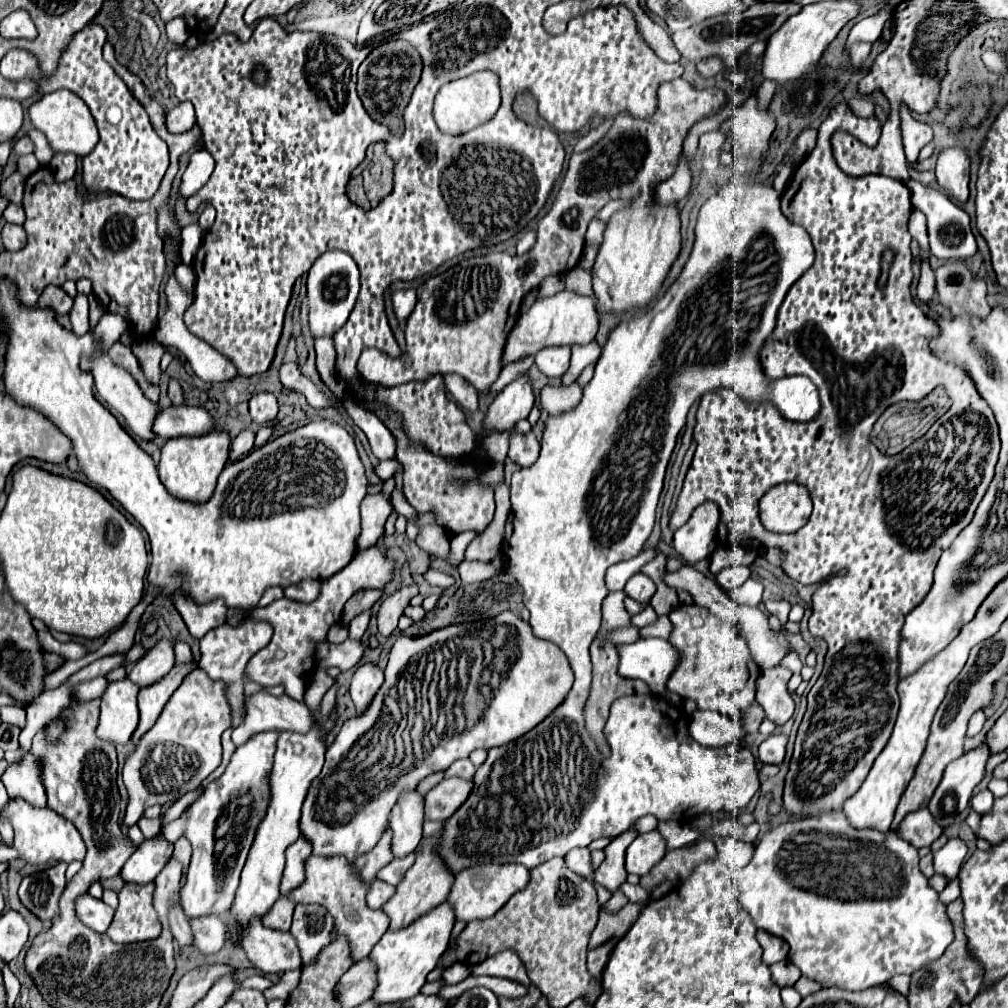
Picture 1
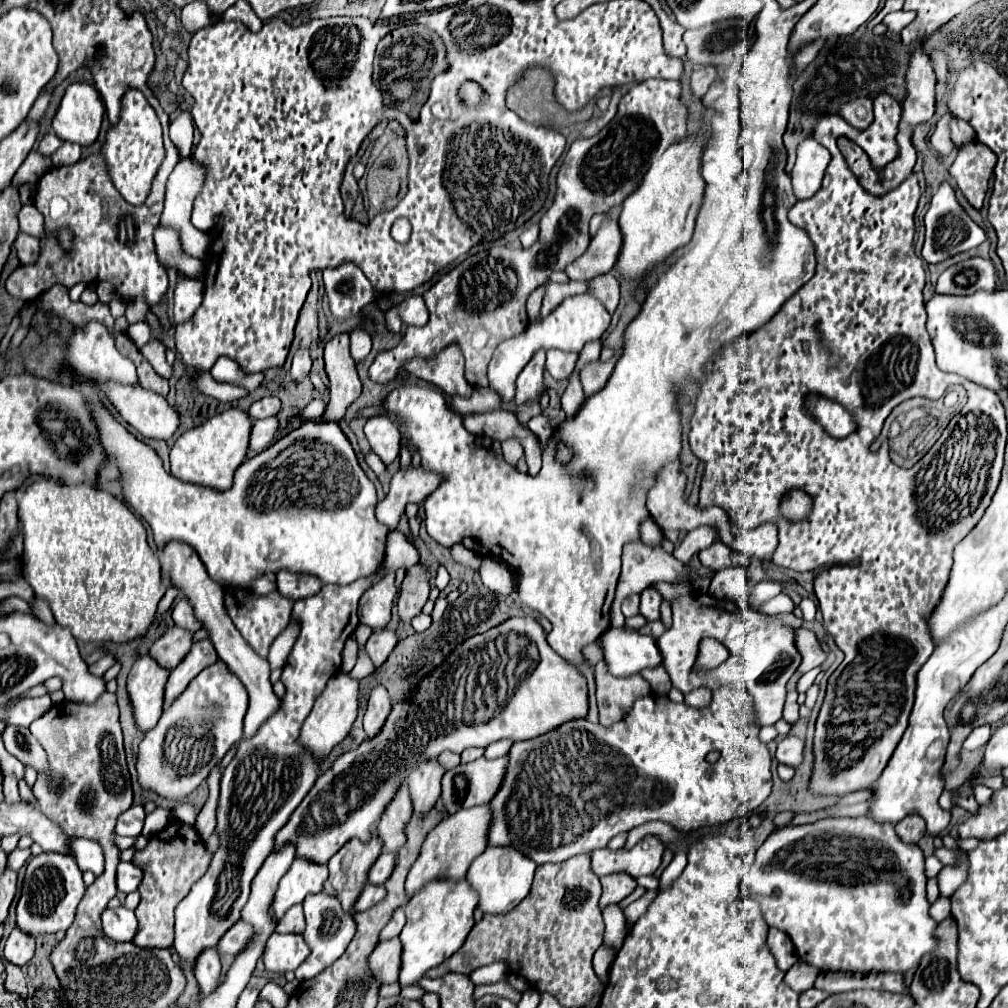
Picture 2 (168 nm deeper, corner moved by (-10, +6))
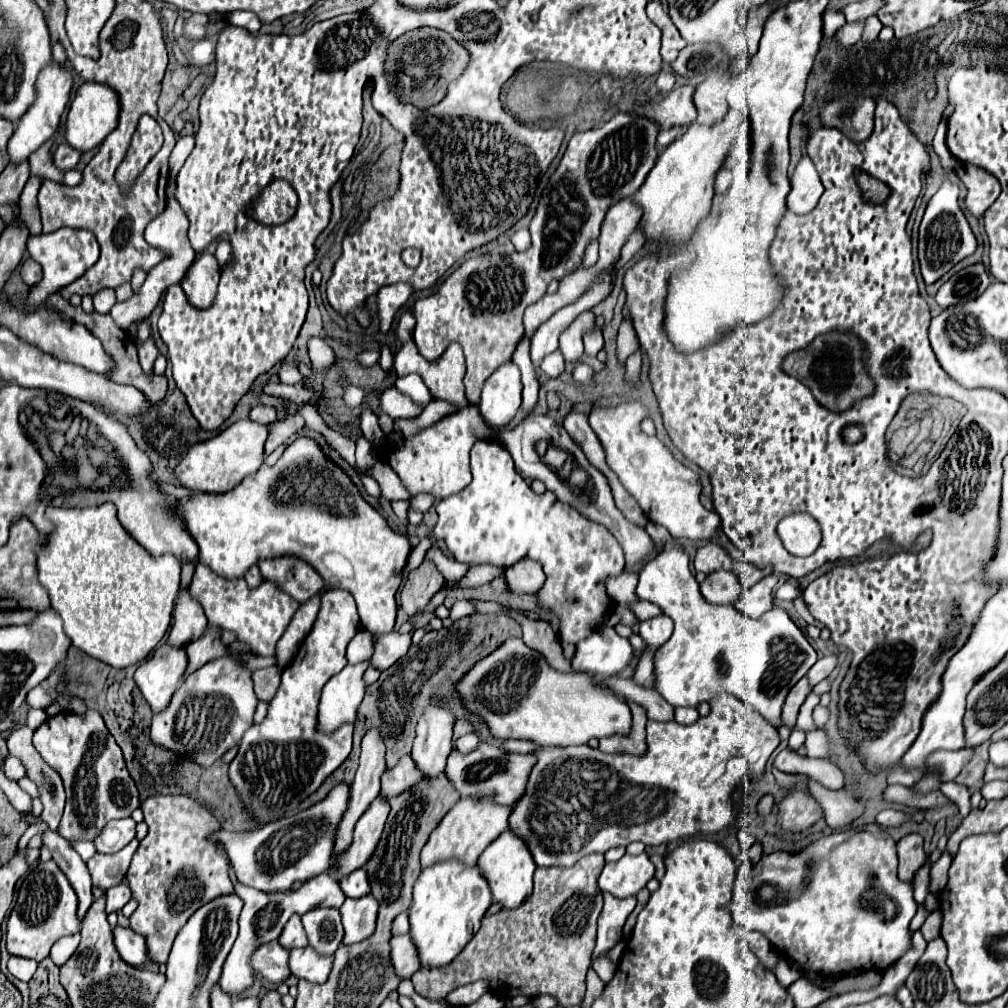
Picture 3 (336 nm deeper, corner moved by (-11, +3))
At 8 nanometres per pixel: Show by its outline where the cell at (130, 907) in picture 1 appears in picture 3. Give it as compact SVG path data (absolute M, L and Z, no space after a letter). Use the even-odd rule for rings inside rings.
M151 796L143 802L143 814L145 814L145 822L149 826L149 834L141 840L131 866L125 874L133 898L139 902L137 910L131 914L131 922L129 926L141 934L147 942L147 952L151 956L153 964L163 964L169 958L175 934L179 932L179 928L187 922L187 918L205 902L221 896L221 894L229 894L233 892L233 884L227 876L227 860L215 850L215 842L207 842L207 834L213 830L219 830L219 822L195 800L187 798L187 796ZM175 884L175 902L171 902L169 894L171 888Z

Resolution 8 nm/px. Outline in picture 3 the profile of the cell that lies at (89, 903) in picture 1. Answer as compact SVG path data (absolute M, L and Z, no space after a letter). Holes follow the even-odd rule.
M117 924L113 928L113 938L115 938L115 946L117 946L121 958L127 964L131 964L131 966L143 966L149 960L143 936L139 936L137 932L131 932L129 926Z

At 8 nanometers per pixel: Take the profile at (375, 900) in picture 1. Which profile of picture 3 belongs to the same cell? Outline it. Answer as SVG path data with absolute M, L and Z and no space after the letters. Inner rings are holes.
M367 894L363 898L347 898L341 906L341 918L345 928L343 944L353 944L369 938L375 930L377 918L377 900Z

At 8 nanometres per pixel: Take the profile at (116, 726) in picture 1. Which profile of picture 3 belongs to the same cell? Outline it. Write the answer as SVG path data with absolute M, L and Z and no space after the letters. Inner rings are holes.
M169 644L157 646L153 654L139 664L135 670L135 684L139 686L153 714L159 714L163 708L167 708L185 668L185 648L173 648Z

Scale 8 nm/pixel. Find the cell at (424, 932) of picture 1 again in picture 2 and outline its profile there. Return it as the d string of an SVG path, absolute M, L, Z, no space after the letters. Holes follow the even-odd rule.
M434 879L426 883L414 897L404 905L406 925L400 933L402 941L402 971L400 985L414 985L424 973L444 959L452 957L466 941L466 935L474 927L474 909L478 905L478 893L466 879Z

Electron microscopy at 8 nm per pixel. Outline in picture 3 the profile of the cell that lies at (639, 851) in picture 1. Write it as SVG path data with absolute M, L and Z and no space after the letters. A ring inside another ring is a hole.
M645 852L639 856L625 854L621 860L605 864L599 876L599 888L603 892L611 892L617 898L635 896L641 888L645 888L653 874L655 866Z

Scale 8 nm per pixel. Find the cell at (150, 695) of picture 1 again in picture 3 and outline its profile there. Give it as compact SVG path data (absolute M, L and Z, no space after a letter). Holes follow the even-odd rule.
M209 626L199 640L187 644L189 664L187 664L183 678L187 678L187 674L193 674L201 666L205 666L209 660L215 660L215 658L221 658L221 656L227 654L227 646L221 644L219 636L221 636L221 630Z

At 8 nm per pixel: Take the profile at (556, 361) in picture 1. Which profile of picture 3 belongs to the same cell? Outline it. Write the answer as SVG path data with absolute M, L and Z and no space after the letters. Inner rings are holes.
M555 350L553 354L545 356L541 362L541 370L549 376L549 378L559 378L559 374L565 370L565 358L561 356L559 350Z

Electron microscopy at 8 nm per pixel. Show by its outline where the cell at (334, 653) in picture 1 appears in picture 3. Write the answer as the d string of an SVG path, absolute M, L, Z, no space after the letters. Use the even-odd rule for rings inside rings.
M389 632L377 638L375 642L375 652L371 658L371 666L377 670L387 670L391 664L395 664L401 656L407 654L411 646L411 636L409 634L399 634L399 632Z

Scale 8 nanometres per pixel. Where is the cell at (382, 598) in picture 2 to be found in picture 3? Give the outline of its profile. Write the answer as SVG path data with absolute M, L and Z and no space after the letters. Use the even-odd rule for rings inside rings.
M297 436L295 442L291 442L283 456L277 460L277 464L273 466L267 466L263 464L255 476L247 476L241 484L237 484L233 490L225 492L225 494L205 494L205 492L191 492L189 498L185 500L175 500L173 506L171 506L173 514L177 514L181 518L181 522L185 524L187 532L193 536L193 540L197 542L199 546L199 554L201 554L201 564L207 564L215 574L223 576L223 578L243 578L245 572L253 566L253 564L259 564L259 560L265 560L265 558L279 558L279 556L295 556L295 558L301 558L303 562L311 564L319 574L321 578L325 580L325 588L343 588L343 590L349 590L353 596L355 596L355 602L357 602L357 610L359 610L359 618L361 618L361 624L373 632L373 634L389 634L393 630L393 624L395 624L395 610L397 610L397 604L395 604L395 592L399 588L399 582L401 582L401 572L403 572L403 566L407 562L407 556L409 556L409 550L411 550L411 544L405 536L401 534L395 534L389 524L385 522L385 518L363 498L363 494L359 492L359 488L353 484L353 480L349 478L349 474L337 466L325 452L323 448L309 436Z

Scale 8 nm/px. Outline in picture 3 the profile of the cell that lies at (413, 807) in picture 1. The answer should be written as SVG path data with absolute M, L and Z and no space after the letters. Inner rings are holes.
M431 704L425 708L417 724L417 738L413 742L411 758L415 766L427 776L439 776L447 766L447 756L451 754L451 732L453 714L441 704Z

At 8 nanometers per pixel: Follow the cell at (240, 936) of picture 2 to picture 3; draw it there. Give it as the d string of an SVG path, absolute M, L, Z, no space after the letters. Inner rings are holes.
M273 940L273 942L261 944L251 954L251 966L263 978L271 982L283 982L291 974L287 968L287 958L289 958L289 952L277 940Z

